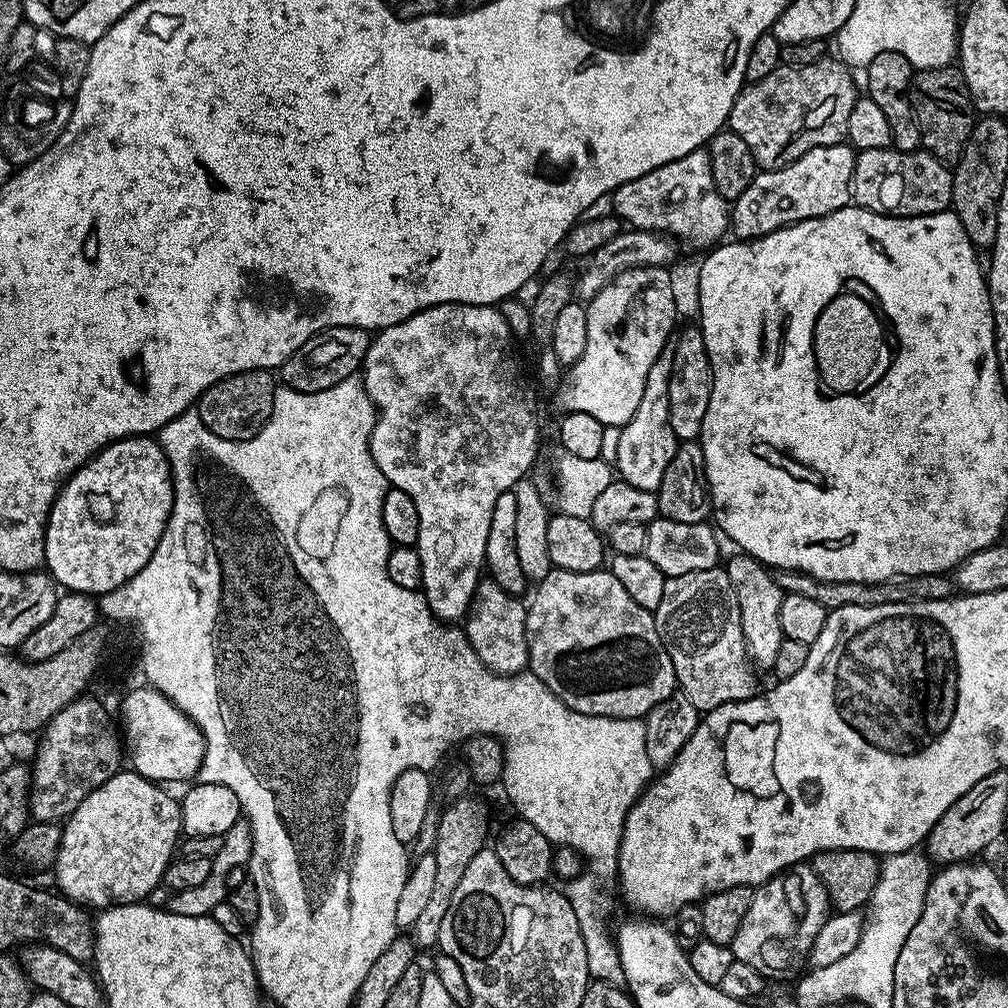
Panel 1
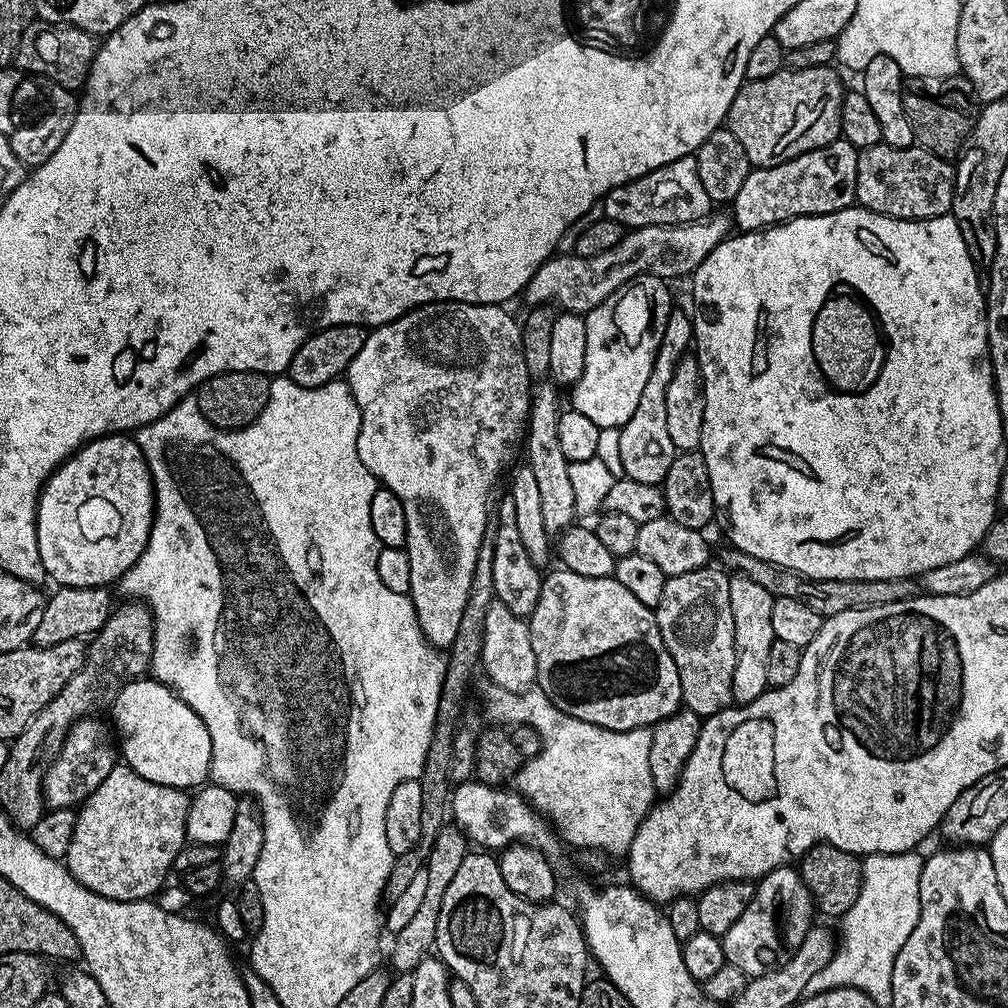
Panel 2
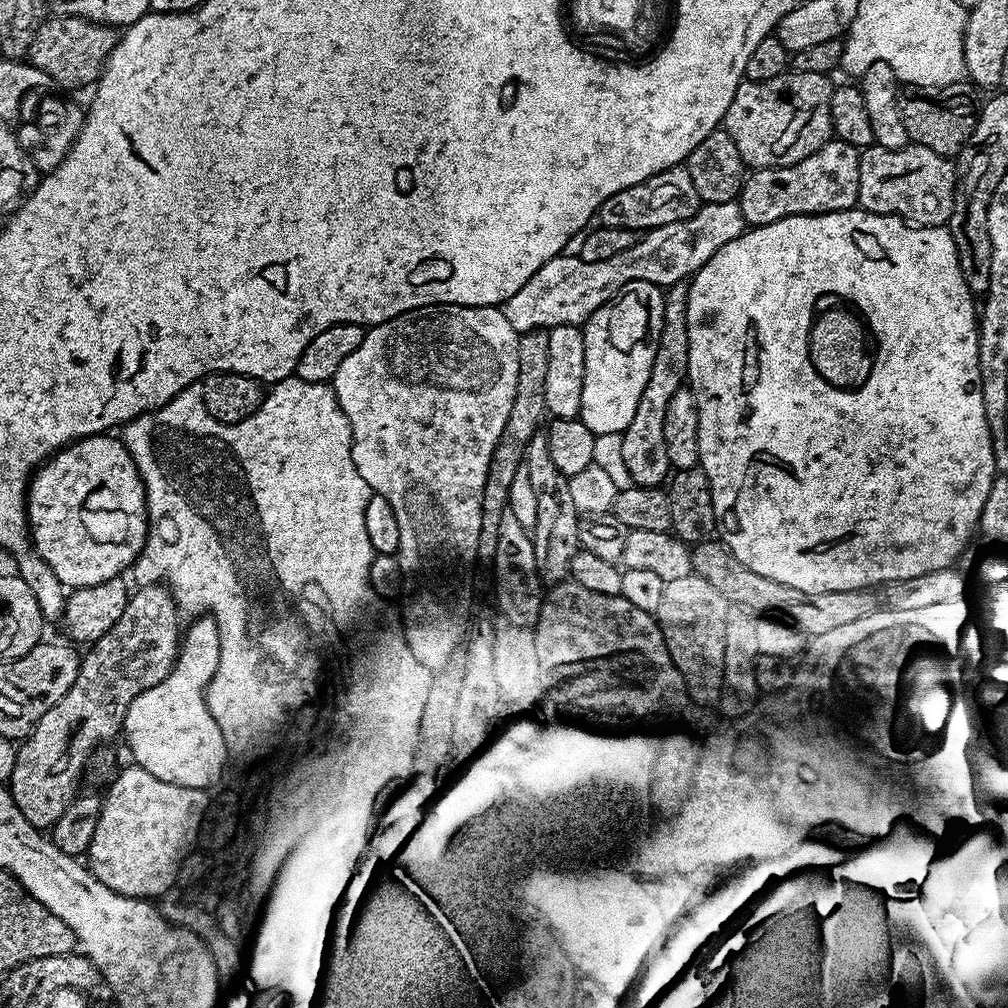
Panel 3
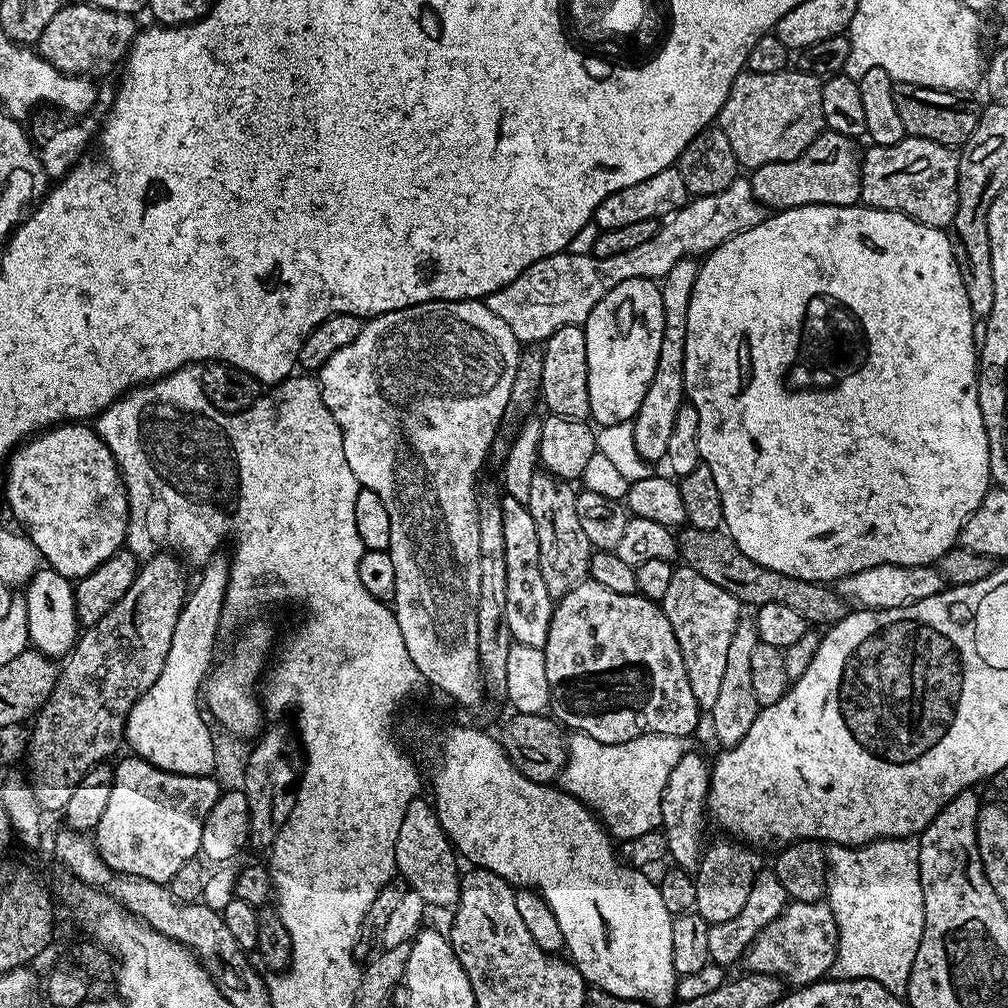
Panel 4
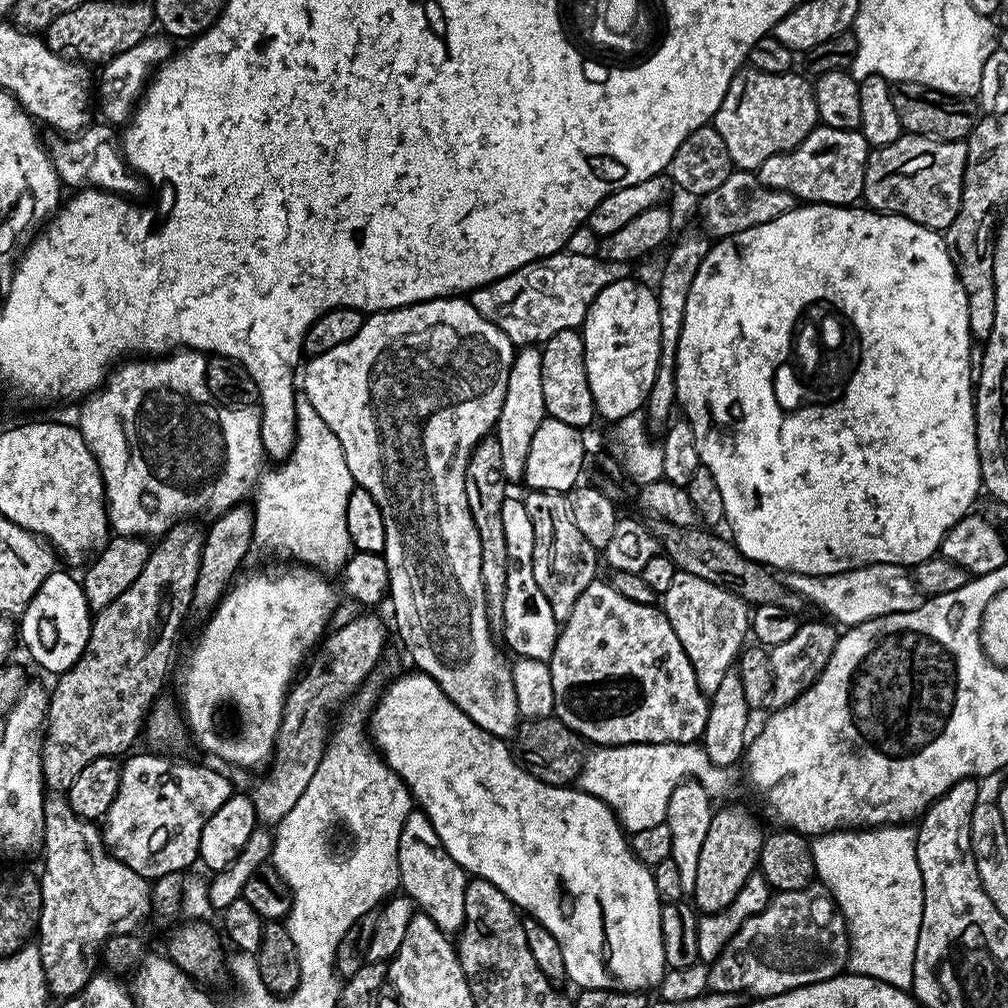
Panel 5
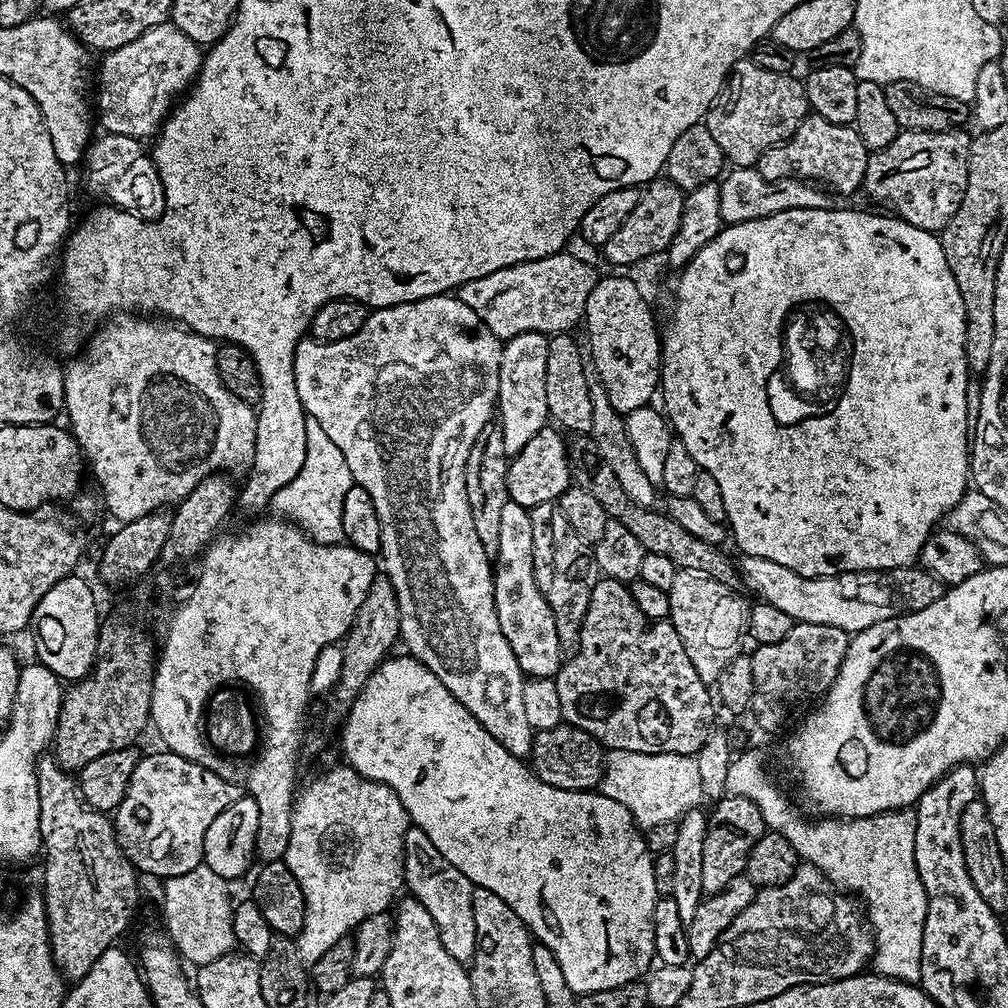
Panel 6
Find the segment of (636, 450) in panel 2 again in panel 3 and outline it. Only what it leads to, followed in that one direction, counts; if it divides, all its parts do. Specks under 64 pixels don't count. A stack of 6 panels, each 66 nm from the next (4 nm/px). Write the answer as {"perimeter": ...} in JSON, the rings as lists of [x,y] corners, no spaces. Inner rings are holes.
{"perimeter":[[[687,283],[671,284],[664,292],[662,330],[658,338],[658,350],[654,354],[654,366],[650,366],[650,382],[646,382],[642,398],[638,398],[638,410],[634,410],[630,426],[626,426],[622,433],[622,458],[626,458],[627,469],[637,484],[663,485],[670,472],[666,454],[666,410],[670,406],[672,395],[683,387],[688,379],[690,334],[686,326],[687,305]]]}

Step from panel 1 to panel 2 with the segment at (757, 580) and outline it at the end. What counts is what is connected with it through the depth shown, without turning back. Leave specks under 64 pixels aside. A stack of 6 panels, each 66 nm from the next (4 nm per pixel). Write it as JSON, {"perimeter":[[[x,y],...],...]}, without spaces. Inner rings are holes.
{"perimeter":[[[743,574],[729,575],[728,585],[730,614],[734,614],[734,646],[736,647],[732,699],[737,705],[749,704],[769,689],[766,662],[770,659],[770,646],[777,640],[774,626],[770,624],[774,593],[766,590],[766,586],[762,586],[754,578]]]}

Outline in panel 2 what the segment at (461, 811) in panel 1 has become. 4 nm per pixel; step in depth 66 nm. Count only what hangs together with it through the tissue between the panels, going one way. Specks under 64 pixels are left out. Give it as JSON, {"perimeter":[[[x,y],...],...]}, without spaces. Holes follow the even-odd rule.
{"perimeter":[[[445,826],[437,836],[433,849],[430,850],[426,867],[426,895],[422,898],[422,906],[418,906],[414,918],[402,930],[395,933],[392,944],[392,964],[400,974],[411,974],[422,960],[433,951],[438,930],[438,914],[442,910],[442,894],[446,894],[446,886],[454,879],[458,866],[462,866],[462,858],[470,851],[470,841],[463,831],[456,826]]]}

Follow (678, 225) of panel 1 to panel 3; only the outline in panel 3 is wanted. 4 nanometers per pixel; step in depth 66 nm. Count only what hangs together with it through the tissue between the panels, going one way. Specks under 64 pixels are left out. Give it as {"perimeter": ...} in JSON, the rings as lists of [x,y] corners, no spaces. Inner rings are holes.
{"perimeter":[[[677,166],[662,170],[649,180],[638,182],[626,190],[618,190],[618,194],[610,194],[610,198],[602,202],[598,220],[603,226],[647,230],[666,226],[670,222],[678,222],[682,218],[690,218],[700,206],[701,201],[697,191],[694,190],[687,167]]]}

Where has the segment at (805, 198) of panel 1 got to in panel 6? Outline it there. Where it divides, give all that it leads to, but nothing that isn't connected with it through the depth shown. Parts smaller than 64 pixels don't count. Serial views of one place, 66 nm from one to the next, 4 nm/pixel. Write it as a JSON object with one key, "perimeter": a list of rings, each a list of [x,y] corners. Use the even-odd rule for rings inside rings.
{"perimeter":[[[809,114],[785,144],[766,150],[757,158],[754,166],[758,174],[762,174],[762,178],[782,180],[798,176],[836,194],[856,191],[859,193],[869,155],[868,147],[864,145],[862,138],[858,138],[855,127],[826,122],[826,118]]]}

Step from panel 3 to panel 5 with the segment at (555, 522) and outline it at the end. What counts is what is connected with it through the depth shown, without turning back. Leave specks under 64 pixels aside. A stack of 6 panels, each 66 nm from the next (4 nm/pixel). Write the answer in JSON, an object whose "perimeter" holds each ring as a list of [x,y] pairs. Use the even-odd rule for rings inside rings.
{"perimeter":[[[530,490],[526,494],[523,501],[534,529],[534,578],[550,602],[557,623],[562,624],[569,617],[579,595],[597,579],[596,566],[600,563],[600,556],[575,525],[565,493]]]}

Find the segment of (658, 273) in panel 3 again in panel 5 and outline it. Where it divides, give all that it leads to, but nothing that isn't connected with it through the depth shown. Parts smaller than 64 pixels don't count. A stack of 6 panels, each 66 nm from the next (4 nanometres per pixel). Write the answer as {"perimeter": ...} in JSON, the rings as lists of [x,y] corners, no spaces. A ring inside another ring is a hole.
{"perimeter":[[[734,170],[716,190],[711,190],[699,201],[700,212],[704,215],[703,227],[713,237],[733,236],[742,230],[750,230],[754,226],[762,226],[762,222],[770,222],[791,208],[797,207],[795,196],[782,190],[774,190],[760,181],[759,175],[752,170]],[[565,250],[555,252],[553,256],[543,256],[541,260],[535,260],[514,270],[514,274],[498,278],[493,284],[475,288],[470,294],[474,310],[478,310],[482,318],[494,322],[494,326],[501,328],[514,346],[540,346],[551,336],[558,334],[558,330],[579,329],[594,298],[598,298],[598,294],[606,290],[606,286],[610,286],[615,280],[625,279],[629,275],[629,265],[616,264],[613,260],[602,260],[596,254],[587,256],[584,252],[572,251]]]}

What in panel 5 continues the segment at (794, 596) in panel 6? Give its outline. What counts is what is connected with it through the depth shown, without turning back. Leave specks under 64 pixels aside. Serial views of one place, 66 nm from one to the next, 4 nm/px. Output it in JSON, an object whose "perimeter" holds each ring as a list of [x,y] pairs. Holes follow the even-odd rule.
{"perimeter":[[[871,564],[829,576],[803,576],[797,572],[789,572],[786,583],[801,601],[808,603],[809,600],[814,607],[821,608],[829,616],[825,616],[829,621],[837,625],[844,624],[840,626],[870,622],[886,614],[918,610],[918,606],[922,606],[926,599],[916,585],[913,573],[903,564]]]}

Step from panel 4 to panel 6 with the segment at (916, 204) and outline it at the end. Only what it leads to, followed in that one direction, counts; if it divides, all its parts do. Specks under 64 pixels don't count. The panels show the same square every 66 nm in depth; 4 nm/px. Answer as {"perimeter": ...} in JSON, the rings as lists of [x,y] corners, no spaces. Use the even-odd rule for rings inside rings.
{"perimeter":[[[902,130],[894,138],[894,142],[890,142],[890,146],[886,146],[882,150],[871,153],[866,162],[866,174],[862,185],[863,191],[869,192],[874,199],[880,204],[885,204],[885,209],[891,210],[900,219],[905,220],[910,226],[918,226],[927,232],[941,233],[944,227],[950,222],[950,218],[954,218],[954,214],[958,210],[958,206],[962,202],[962,198],[966,194],[966,178],[968,177],[968,155],[970,154],[970,146],[972,145],[973,137],[967,136],[964,130],[953,130],[950,132],[909,132]]]}

